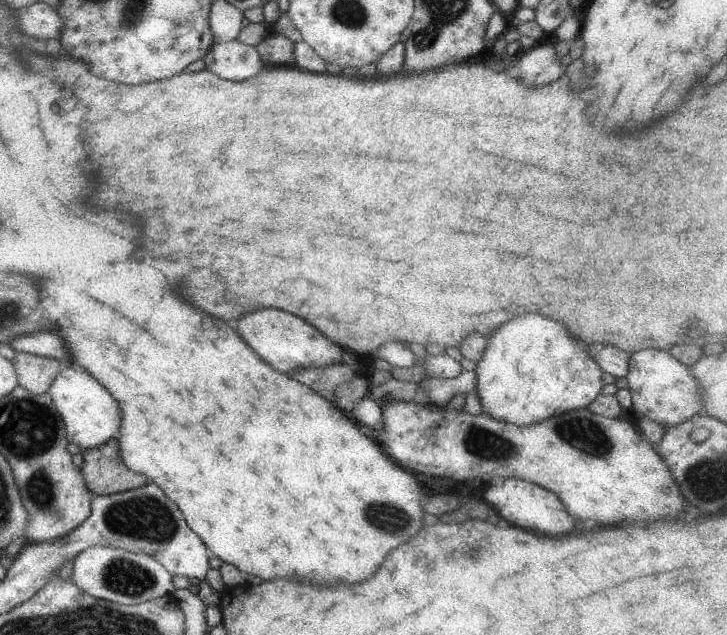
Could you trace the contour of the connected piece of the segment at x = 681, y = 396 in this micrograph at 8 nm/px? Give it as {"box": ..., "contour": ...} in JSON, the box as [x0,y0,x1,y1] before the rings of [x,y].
{"box":[626,350,702,429],"contour":[[[639,350],[631,353],[629,370],[626,375],[631,392],[631,411],[639,418],[648,418],[667,429],[684,420],[700,415],[702,410],[702,390],[689,366],[678,362],[668,352],[660,350]]]}

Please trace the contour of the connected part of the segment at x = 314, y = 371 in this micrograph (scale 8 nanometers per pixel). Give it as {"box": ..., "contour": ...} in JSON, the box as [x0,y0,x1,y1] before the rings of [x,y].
{"box":[292,362,355,402],"contour":[[[342,362],[320,368],[300,368],[294,371],[292,378],[309,386],[310,390],[314,390],[316,394],[320,394],[326,400],[334,402],[336,400],[335,390],[341,384],[352,382],[355,375],[354,369]]]}

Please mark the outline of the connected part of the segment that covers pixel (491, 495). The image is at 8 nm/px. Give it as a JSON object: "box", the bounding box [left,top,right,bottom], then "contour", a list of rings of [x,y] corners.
{"box":[484,477,574,536],"contour":[[[510,477],[502,486],[490,485],[484,492],[484,498],[493,507],[493,512],[500,514],[504,523],[520,526],[536,535],[558,536],[574,528],[574,517],[567,511],[564,502],[558,498],[557,494],[537,484]]]}

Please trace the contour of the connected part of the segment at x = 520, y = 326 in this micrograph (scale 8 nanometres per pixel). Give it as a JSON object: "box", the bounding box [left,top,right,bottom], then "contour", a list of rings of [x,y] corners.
{"box":[475,314,605,426],"contour":[[[522,314],[522,316],[512,318],[510,322],[502,324],[502,326],[492,334],[492,338],[490,338],[490,342],[488,342],[486,350],[484,350],[484,354],[482,354],[482,358],[480,358],[480,362],[476,363],[475,373],[477,376],[475,392],[480,398],[483,412],[488,414],[488,416],[492,416],[492,418],[496,418],[496,420],[500,420],[500,422],[507,422],[508,424],[514,424],[514,426],[532,426],[532,424],[542,422],[542,420],[548,420],[548,418],[552,418],[552,416],[556,416],[556,414],[564,414],[564,412],[570,412],[570,410],[587,408],[602,392],[602,388],[604,388],[605,385],[602,379],[604,374],[602,370],[600,370],[596,359],[593,357],[593,350],[588,352],[586,346],[584,346],[580,340],[572,338],[570,332],[566,330],[566,326],[562,326],[560,322],[554,322],[554,320],[544,318],[544,316],[538,316],[538,314]]]}

